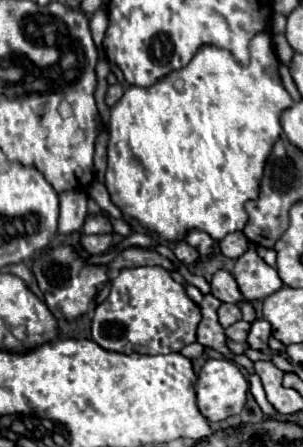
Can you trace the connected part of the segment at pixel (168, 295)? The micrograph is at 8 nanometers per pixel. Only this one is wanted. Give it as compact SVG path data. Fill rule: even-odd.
M161 266L123 268L111 284L111 294L97 306L93 316L93 340L121 354L169 354L193 344L197 324L201 320L199 306L187 296L185 288Z

